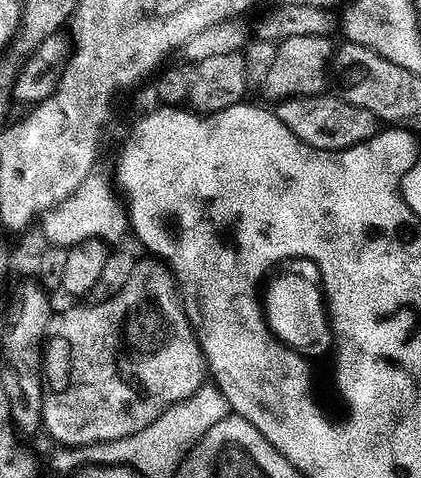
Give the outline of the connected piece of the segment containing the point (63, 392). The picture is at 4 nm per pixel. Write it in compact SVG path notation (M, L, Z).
M156 258L141 259L130 274L126 286L118 290L114 295L108 296L104 300L96 300L92 304L84 304L81 308L68 308L64 313L53 315L52 323L48 326L48 335L42 349L42 371L44 374L44 405L42 414L44 422L43 431L48 431L60 446L75 446L77 444L101 444L110 442L118 438L126 438L130 434L138 434L154 418L158 418L170 406L182 402L190 394L201 388L206 382L206 365L204 355L200 349L200 344L196 341L196 329L188 320L187 313L184 312L181 301L178 299L178 289L176 287L176 277L168 264Z

